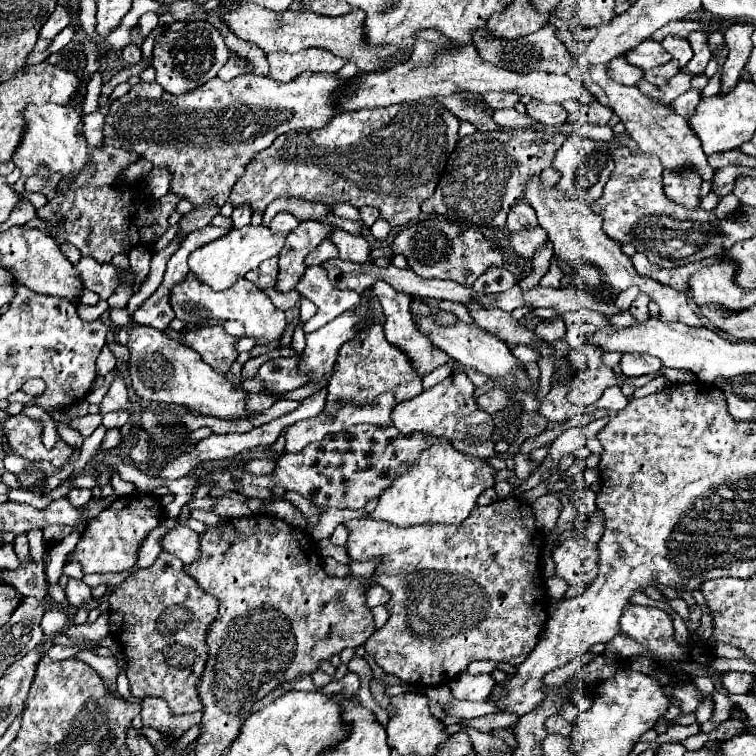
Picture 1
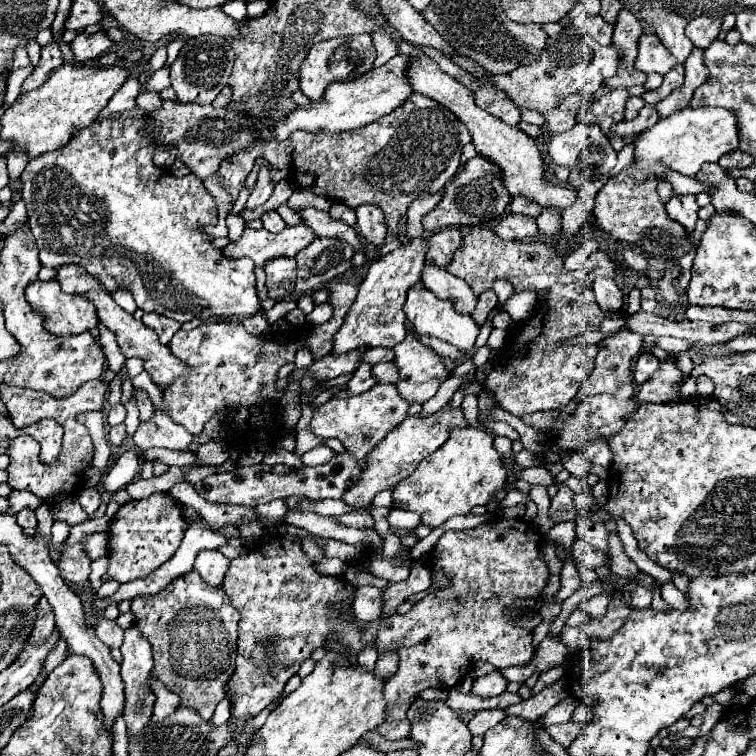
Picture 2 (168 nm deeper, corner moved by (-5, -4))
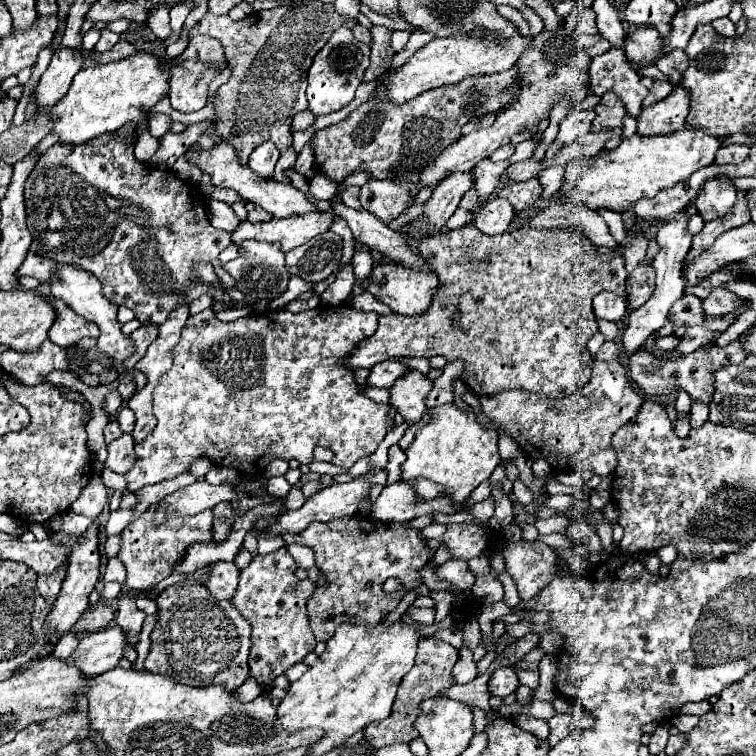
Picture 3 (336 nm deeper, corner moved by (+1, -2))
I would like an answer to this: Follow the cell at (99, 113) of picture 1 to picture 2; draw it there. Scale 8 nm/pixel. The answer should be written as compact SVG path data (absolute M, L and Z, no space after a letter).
M166 45L158 47L158 49L156 49L156 53L154 53L154 55L152 55L147 61L148 63L144 65L144 72L151 74L159 69L162 69L162 67L166 65L166 57L168 57L168 53L166 53Z

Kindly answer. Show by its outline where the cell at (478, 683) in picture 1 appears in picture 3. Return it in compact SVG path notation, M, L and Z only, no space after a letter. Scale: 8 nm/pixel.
M512 667L496 669L488 681L490 695L498 695L498 697L506 697L506 695L514 693L516 687L518 687L518 677Z

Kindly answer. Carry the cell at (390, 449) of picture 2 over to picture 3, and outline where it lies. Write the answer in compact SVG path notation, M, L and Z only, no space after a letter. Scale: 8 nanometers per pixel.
M368 469L364 475L358 475L354 479L350 479L348 483L334 483L326 489L322 489L320 493L312 495L300 509L296 511L284 511L280 517L278 517L278 523L274 523L274 527L268 527L270 531L274 531L276 535L280 535L282 531L288 531L288 533L298 533L298 531L304 531L308 527L308 523L312 521L332 521L332 519L340 519L340 517L352 517L356 515L360 503L370 497L370 489L372 489L372 481L370 477L376 473L376 469Z

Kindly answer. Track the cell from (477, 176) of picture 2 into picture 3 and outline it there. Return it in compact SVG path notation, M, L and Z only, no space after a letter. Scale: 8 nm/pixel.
M472 187L472 189L468 189L468 191L464 193L464 197L462 197L462 201L460 201L460 207L466 209L466 211L478 211L478 209L482 207L480 201L478 201L478 191L476 191L476 187Z

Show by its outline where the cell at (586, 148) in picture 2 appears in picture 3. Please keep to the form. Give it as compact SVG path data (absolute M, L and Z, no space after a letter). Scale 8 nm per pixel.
M580 109L570 111L560 123L560 131L558 131L556 141L564 147L564 145L574 143L580 135L590 133L590 123L594 117L596 117L594 111L580 111Z

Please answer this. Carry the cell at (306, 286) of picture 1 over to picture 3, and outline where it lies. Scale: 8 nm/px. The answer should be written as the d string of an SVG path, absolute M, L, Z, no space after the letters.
M316 307L310 311L302 311L302 313L290 313L290 311L276 311L276 313L262 313L262 315L248 315L230 323L220 321L212 309L206 309L194 317L188 317L186 327L182 329L182 337L178 341L178 345L174 347L174 365L172 369L162 375L158 387L154 389L154 415L158 419L158 425L154 427L154 431L148 435L148 439L144 439L142 443L136 445L136 463L134 467L126 473L126 481L128 481L128 489L130 491L140 491L146 485L154 485L158 481L176 477L184 471L190 469L190 461L196 457L210 457L216 465L222 467L234 467L236 471L242 471L244 475L256 475L262 473L264 467L274 458L281 458L289 461L294 457L301 464L309 465L314 459L313 452L316 445L324 445L330 447L334 451L334 459L332 463L342 465L344 469L350 469L358 459L372 455L376 451L376 447L380 445L380 441L386 437L386 433L392 429L392 421L390 421L390 405L382 405L376 403L372 399L368 399L366 395L358 391L358 385L354 381L354 373L350 369L346 369L342 365L342 359L346 355L350 355L350 351L354 349L354 345L364 339L370 337L376 331L378 325L378 313L372 311L358 311L354 307Z

